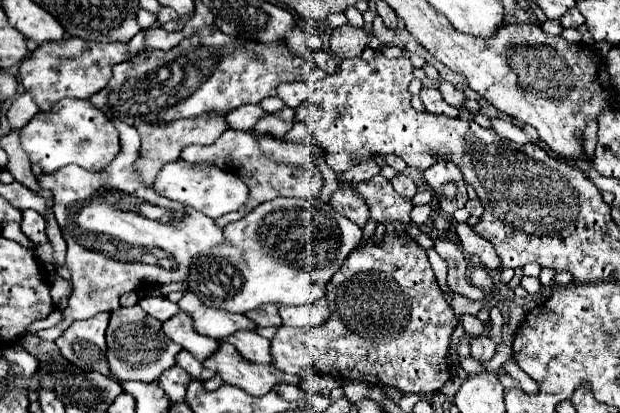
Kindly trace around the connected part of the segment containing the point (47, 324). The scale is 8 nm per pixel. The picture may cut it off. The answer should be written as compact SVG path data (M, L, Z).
M55 309L45 320L41 322L35 322L31 324L31 328L27 332L39 332L39 330L44 330L58 324L63 318L62 311L60 309Z

